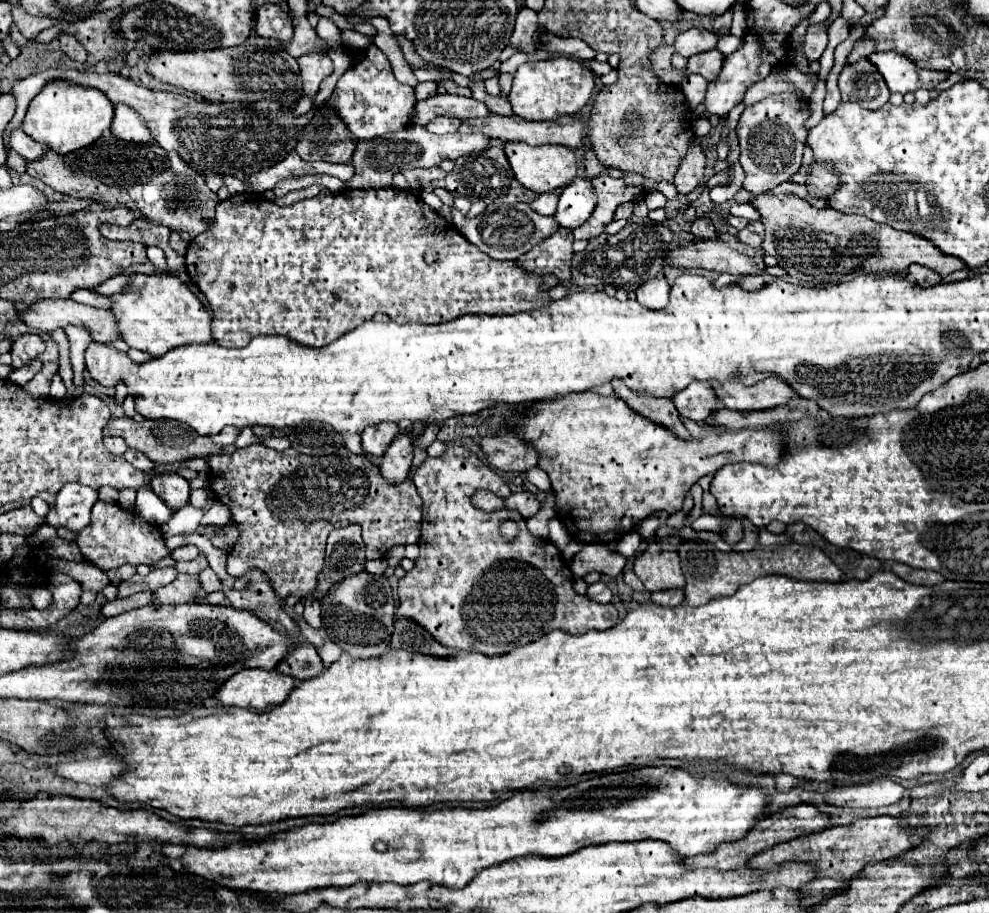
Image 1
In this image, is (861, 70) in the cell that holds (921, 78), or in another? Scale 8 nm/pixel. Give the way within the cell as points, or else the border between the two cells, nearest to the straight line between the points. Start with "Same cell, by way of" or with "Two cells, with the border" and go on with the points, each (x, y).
Two cells, with the border (868, 58), (868, 61), (876, 67), (878, 73), (884, 77), (884, 81), (891, 93)

